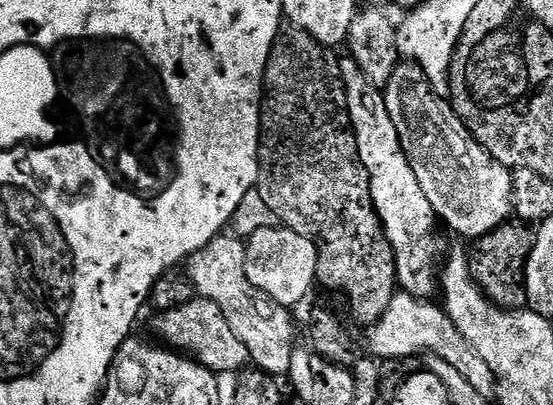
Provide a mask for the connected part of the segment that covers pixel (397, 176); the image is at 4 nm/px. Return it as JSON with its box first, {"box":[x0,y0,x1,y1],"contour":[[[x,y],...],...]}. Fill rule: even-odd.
{"box":[346,77,444,297],"contour":[[[364,77],[349,78],[346,83],[348,89],[348,112],[352,118],[352,128],[356,130],[356,140],[362,161],[366,165],[368,175],[372,178],[372,200],[376,211],[383,221],[384,231],[392,242],[392,249],[396,252],[396,274],[401,288],[409,295],[432,297],[438,291],[438,268],[441,266],[440,254],[444,251],[444,243],[440,240],[440,231],[436,228],[438,216],[430,205],[422,185],[414,173],[412,163],[408,160],[408,152],[404,150],[404,141],[400,131],[390,117],[390,109],[384,100],[384,91],[373,85]]]}

